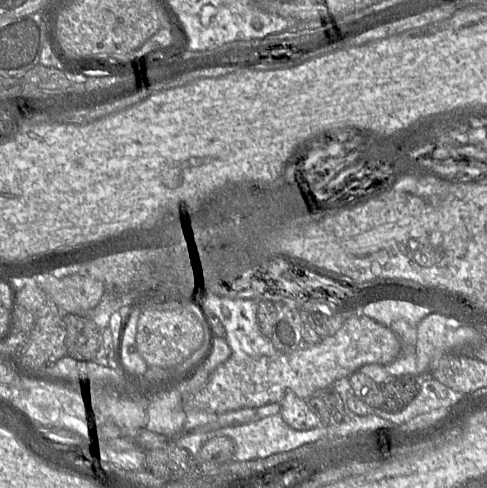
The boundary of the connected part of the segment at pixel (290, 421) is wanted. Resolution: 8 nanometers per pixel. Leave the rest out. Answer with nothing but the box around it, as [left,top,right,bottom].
[279,392,319,431]

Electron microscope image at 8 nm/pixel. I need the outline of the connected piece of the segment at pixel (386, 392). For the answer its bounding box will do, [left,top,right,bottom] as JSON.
[380,375,417,412]

